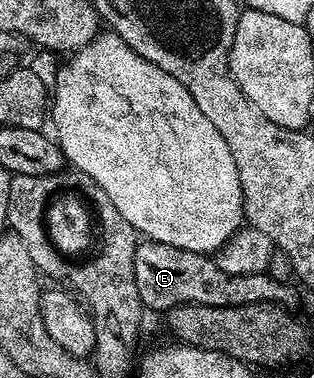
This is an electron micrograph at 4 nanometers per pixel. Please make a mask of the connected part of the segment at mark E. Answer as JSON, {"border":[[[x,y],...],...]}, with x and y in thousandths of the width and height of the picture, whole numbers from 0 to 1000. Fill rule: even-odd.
{"border":[[[487,638],[443,640],[427,683],[427,730],[433,733],[433,775],[446,786],[455,815],[478,820],[481,812],[506,828],[525,828],[573,802],[634,802],[678,812],[761,812],[780,802],[882,802],[889,812],[914,817],[946,815],[949,802],[946,775],[917,751],[869,738],[869,725],[729,728],[682,696],[669,675],[627,675],[599,659],[561,659],[548,648]]]}

